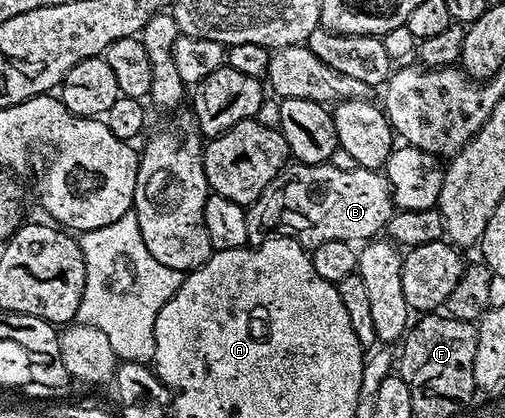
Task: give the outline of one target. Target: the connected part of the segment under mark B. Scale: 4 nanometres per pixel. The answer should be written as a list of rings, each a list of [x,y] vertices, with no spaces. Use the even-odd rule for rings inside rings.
[[[289,163],[281,170],[279,176],[271,179],[271,183],[267,183],[263,195],[259,195],[259,199],[255,199],[252,205],[248,206],[247,239],[250,246],[256,247],[268,241],[270,237],[293,237],[309,251],[319,247],[319,243],[332,241],[364,243],[376,238],[386,228],[394,212],[393,192],[384,172],[360,167],[341,171],[328,163],[324,165]]]

